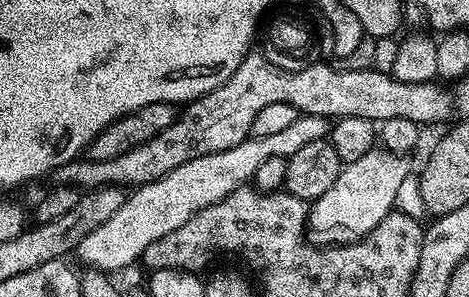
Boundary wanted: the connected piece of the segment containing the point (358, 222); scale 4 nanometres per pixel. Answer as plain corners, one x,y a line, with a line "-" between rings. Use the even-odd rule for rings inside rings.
376,148
365,152
361,160
353,160
346,163
343,171
333,180
329,192
325,196
315,199
309,206
309,238
314,245
320,248
329,246
345,246
349,242
359,242
373,228
377,226
395,209
394,196
397,195
397,188
404,182
405,176
413,172
413,166
407,163
408,159
402,154
392,154
390,150

